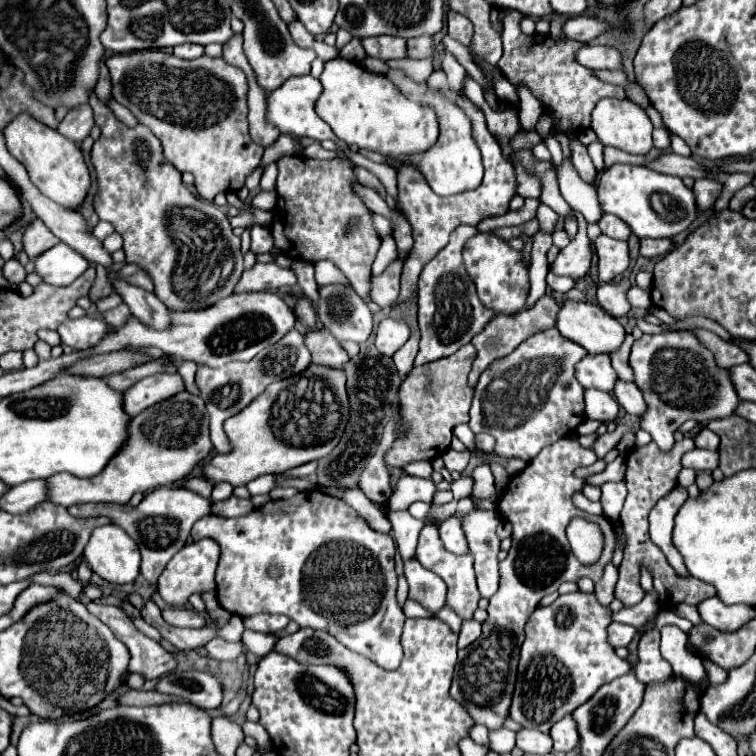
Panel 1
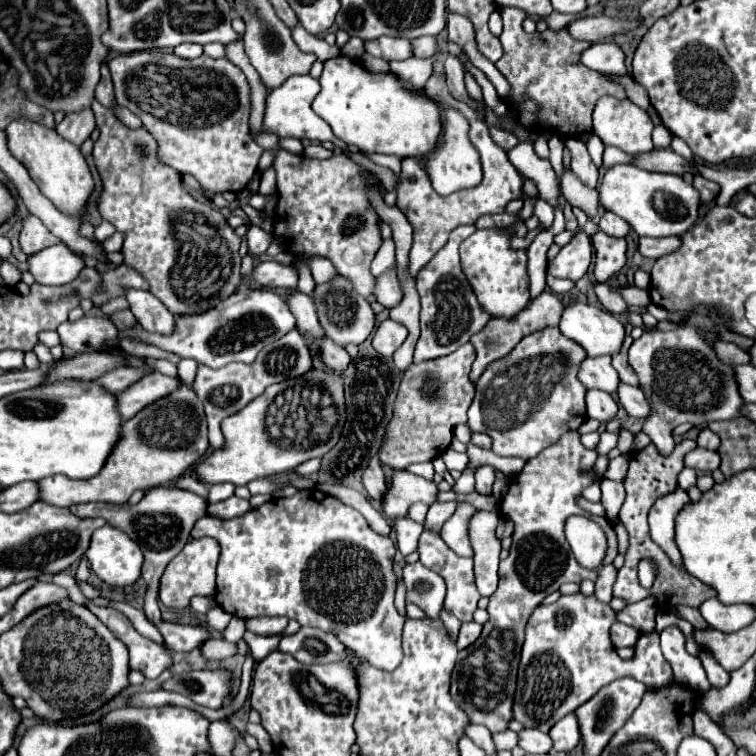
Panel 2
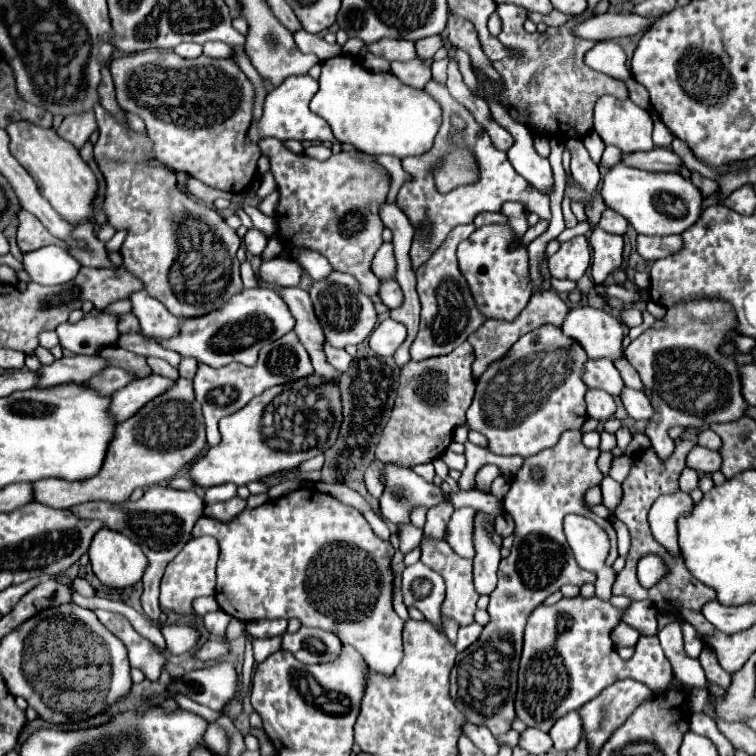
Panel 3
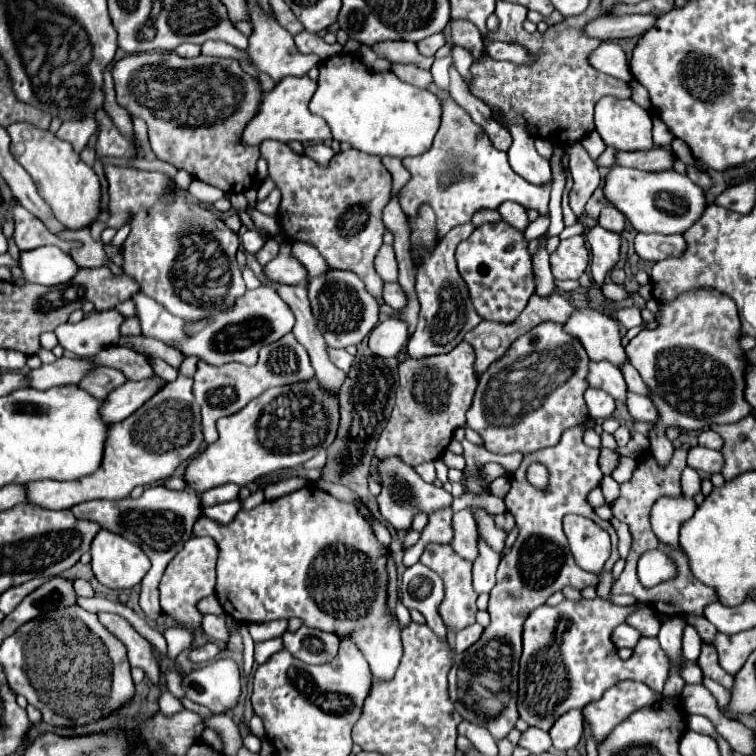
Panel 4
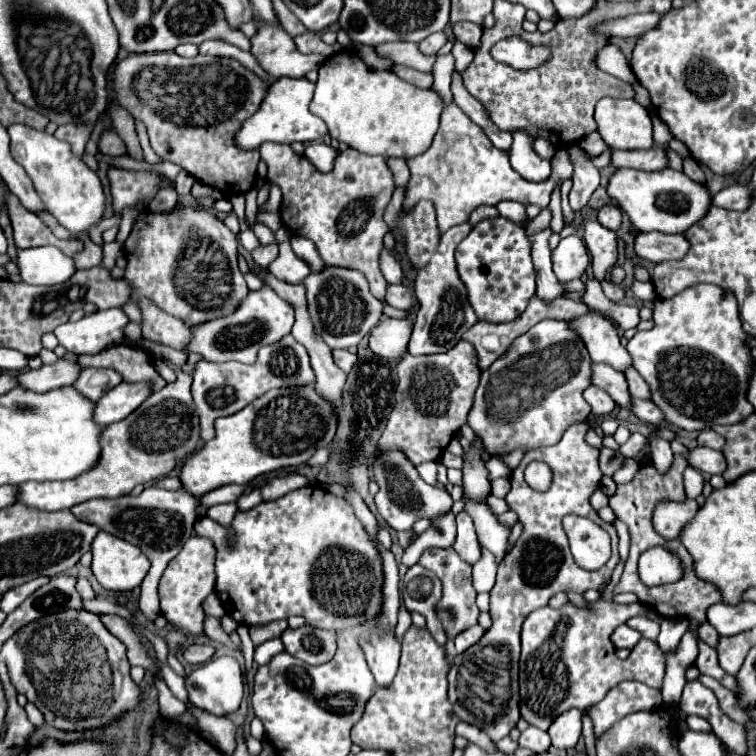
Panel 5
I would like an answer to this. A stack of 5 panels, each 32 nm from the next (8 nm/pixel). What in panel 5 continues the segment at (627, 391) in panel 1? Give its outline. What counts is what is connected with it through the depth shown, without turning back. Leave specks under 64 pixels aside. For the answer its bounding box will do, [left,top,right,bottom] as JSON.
[630,396,664,426]

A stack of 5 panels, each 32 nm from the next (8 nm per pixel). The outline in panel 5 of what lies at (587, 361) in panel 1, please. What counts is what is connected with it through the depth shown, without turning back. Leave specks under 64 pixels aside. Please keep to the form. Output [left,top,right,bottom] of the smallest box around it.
[590,362,630,408]

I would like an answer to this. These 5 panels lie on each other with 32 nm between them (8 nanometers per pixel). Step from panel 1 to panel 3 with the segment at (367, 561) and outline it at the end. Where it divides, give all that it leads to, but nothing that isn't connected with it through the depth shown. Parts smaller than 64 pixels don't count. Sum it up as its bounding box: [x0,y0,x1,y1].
[192,488,404,674]

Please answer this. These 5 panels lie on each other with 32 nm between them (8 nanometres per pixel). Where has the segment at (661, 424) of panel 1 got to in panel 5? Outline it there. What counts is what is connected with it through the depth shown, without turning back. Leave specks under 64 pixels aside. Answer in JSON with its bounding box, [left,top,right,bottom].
[626,284,754,472]

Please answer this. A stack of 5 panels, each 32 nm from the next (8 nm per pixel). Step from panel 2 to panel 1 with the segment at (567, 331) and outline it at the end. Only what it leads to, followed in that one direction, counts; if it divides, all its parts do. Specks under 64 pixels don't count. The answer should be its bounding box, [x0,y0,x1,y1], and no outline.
[556,300,624,354]

